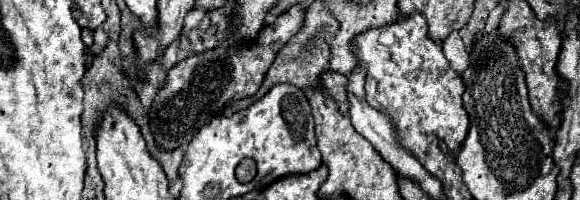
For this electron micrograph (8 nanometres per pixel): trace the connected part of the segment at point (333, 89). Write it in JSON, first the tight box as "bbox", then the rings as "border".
{"bbox":[322,71,350,115],"border":[[[334,71],[322,73],[322,87],[324,87],[324,91],[338,101],[338,105],[340,105],[344,115],[348,115],[348,109],[350,109],[350,101],[346,99],[346,79],[348,77],[342,75],[342,73],[334,73]]]}

